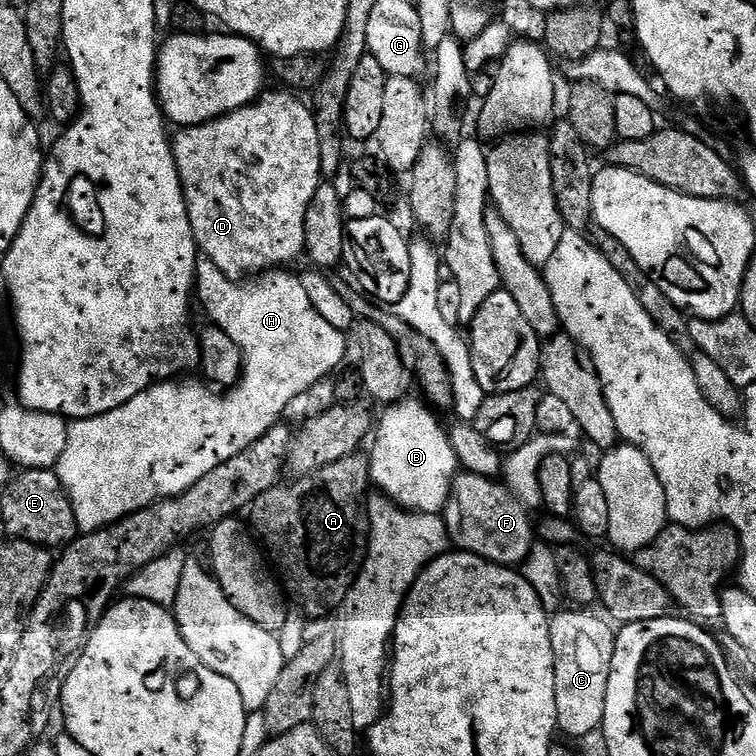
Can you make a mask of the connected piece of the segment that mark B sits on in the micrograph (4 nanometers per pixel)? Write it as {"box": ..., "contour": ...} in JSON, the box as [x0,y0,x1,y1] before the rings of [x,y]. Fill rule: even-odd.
{"box":[368,398,460,515],"contour":[[[406,398],[402,400],[399,404],[387,405],[383,412],[384,414],[379,416],[374,435],[371,441],[372,448],[368,450],[369,457],[369,479],[371,483],[377,488],[383,495],[387,496],[393,503],[397,503],[401,507],[404,507],[408,511],[426,513],[428,515],[439,515],[445,505],[448,504],[449,494],[452,492],[452,484],[456,477],[459,475],[460,467],[457,455],[454,454],[452,443],[448,440],[447,431],[444,426],[436,421],[434,415],[436,415],[421,399],[412,400],[413,398]]]}

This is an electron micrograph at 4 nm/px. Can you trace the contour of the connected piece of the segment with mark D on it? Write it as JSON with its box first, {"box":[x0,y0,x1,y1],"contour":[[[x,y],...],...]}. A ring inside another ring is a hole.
{"box":[172,90,322,278],"contour":[[[288,90],[280,92],[265,91],[259,100],[253,104],[248,104],[237,112],[231,112],[225,116],[220,116],[216,120],[211,120],[205,124],[199,124],[193,128],[185,128],[175,133],[172,140],[172,153],[178,166],[178,174],[182,182],[184,191],[184,201],[188,207],[188,217],[190,226],[194,230],[197,249],[207,259],[222,270],[222,274],[233,278],[252,278],[265,270],[276,270],[281,266],[288,266],[291,260],[296,260],[305,251],[304,239],[306,238],[306,210],[314,198],[314,194],[322,183],[322,173],[320,171],[320,143],[318,142],[318,126],[312,113],[311,107],[299,100],[299,95]]]}

